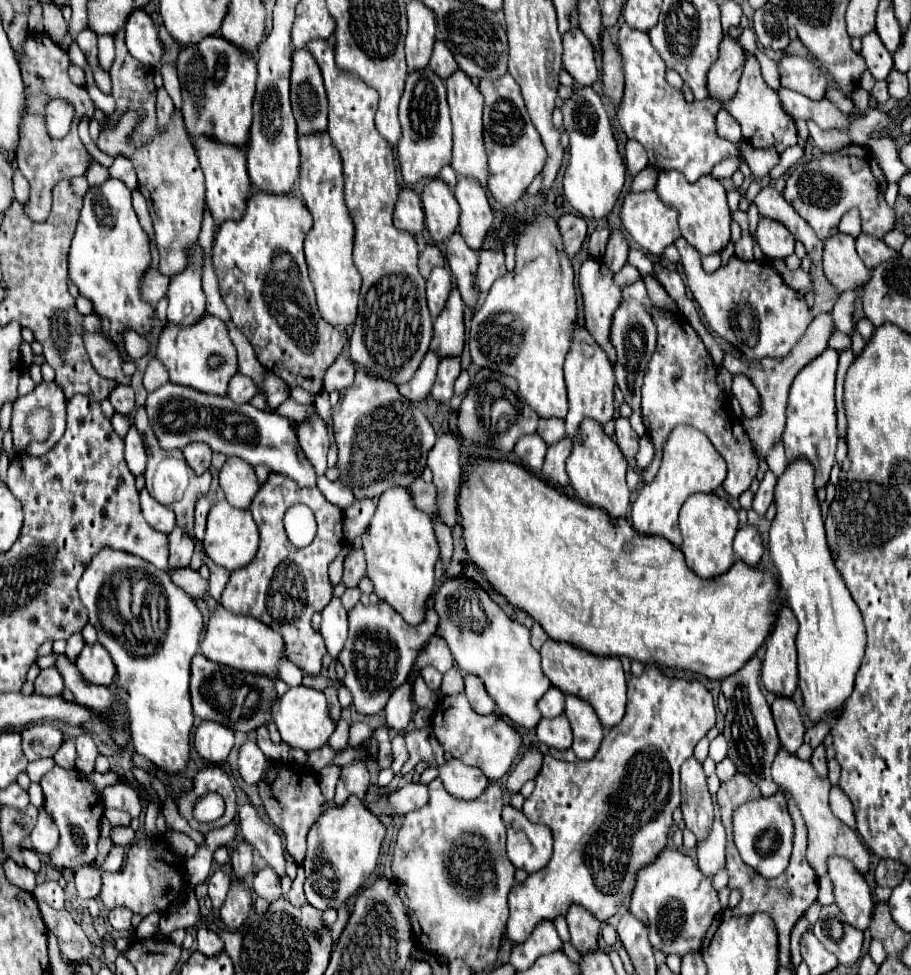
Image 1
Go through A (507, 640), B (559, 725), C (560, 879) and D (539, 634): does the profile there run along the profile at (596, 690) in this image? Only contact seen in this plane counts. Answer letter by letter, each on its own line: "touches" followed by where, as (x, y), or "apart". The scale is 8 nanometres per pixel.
A: touches (543, 671)
B: apart
C: touches (624, 710)
D: touches (543, 644)

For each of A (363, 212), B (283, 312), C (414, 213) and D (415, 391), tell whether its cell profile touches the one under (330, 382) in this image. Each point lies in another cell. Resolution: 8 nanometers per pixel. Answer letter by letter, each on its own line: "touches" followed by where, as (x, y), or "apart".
A: touches (352, 362)
B: touches (327, 369)
C: apart
D: apart

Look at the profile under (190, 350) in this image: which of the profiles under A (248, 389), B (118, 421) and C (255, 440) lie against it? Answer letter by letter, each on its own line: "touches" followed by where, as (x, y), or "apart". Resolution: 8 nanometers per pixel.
A: touches (228, 382)
B: apart
C: touches (196, 389)

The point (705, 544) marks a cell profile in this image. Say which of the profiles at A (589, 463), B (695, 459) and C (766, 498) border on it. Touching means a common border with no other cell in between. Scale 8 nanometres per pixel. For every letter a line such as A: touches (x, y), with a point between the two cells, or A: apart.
A: apart
B: touches (680, 510)
C: apart

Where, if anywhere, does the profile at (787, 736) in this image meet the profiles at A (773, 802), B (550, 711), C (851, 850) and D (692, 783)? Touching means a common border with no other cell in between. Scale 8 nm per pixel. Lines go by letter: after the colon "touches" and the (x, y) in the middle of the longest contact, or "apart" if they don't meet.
A: apart
B: apart
C: touches (787, 750)
D: apart

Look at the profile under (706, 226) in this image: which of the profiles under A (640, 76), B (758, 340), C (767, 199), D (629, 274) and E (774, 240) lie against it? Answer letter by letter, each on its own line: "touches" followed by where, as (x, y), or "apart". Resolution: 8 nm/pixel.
A: touches (684, 175)
B: touches (692, 245)
C: apart
D: apart
E: apart

